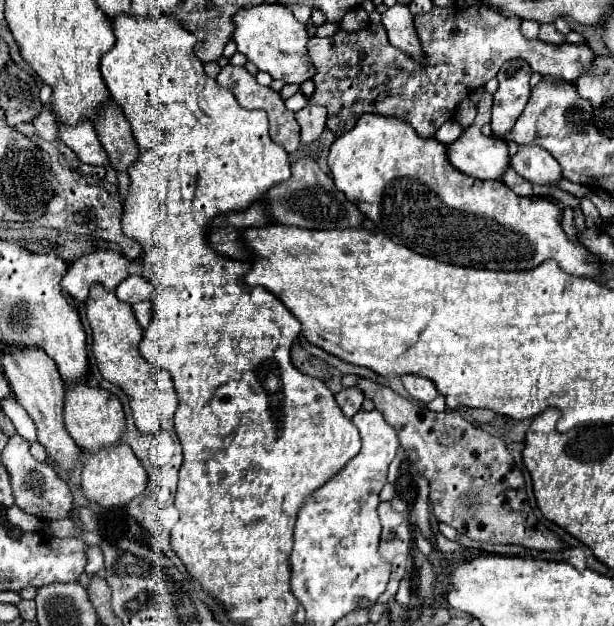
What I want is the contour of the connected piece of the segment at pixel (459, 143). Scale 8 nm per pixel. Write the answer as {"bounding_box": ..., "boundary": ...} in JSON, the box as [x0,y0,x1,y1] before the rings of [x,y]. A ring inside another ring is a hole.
{"bounding_box":[447,92,509,179],"boundary":[[[485,92],[477,103],[477,115],[475,121],[455,139],[453,143],[447,145],[447,159],[449,163],[459,169],[465,175],[477,177],[477,179],[499,179],[503,171],[509,167],[509,155],[507,155],[507,145],[501,139],[495,137],[485,137],[481,133],[481,126],[487,123],[491,118],[491,109],[493,106],[493,95]]]}

